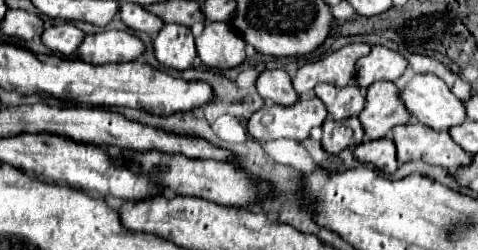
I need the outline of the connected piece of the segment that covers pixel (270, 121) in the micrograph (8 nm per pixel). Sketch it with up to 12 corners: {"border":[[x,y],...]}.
{"border":[[318,98],[264,106],[248,120],[252,138],[302,142],[326,120]]}

